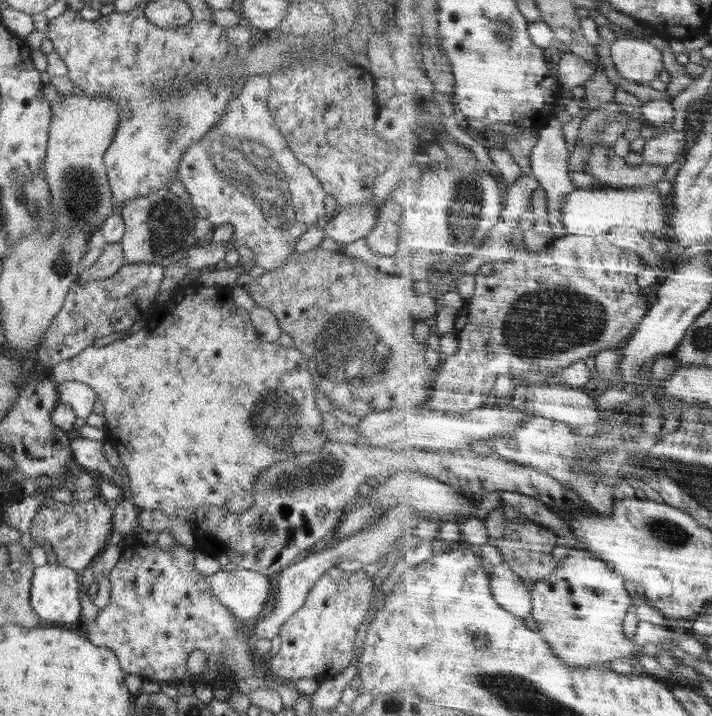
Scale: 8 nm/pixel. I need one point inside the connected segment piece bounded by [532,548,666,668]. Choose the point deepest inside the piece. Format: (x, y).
(581, 608)

